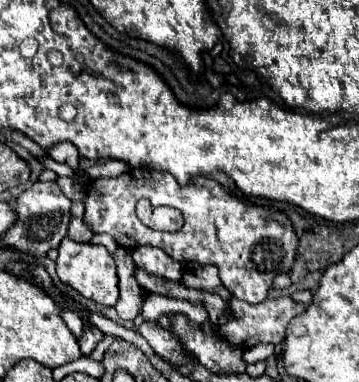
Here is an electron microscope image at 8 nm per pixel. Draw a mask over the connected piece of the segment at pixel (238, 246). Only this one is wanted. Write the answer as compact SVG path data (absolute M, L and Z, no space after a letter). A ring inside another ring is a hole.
M133 168L125 172L119 178L103 178L93 180L93 184L87 186L87 200L85 200L85 222L93 228L93 232L107 232L111 234L119 246L133 250L137 246L157 246L165 254L169 254L173 260L177 260L185 272L191 272L193 266L207 266L215 264L219 268L219 276L223 286L239 300L245 300L249 304L259 304L267 300L267 292L273 288L273 280L279 274L287 274L295 264L295 254L299 246L299 238L295 236L291 220L277 210L267 210L263 206L249 206L241 202L239 198L227 194L223 186L213 178L197 178L189 186L179 186L177 180L169 172L159 170L147 170L147 168ZM141 198L149 198L157 206L171 206L181 210L185 224L179 232L157 232L147 230L147 226L139 224L139 218L135 216L135 204Z

